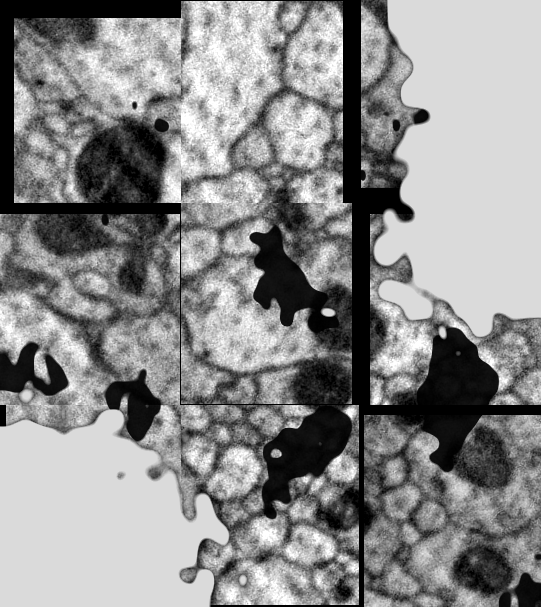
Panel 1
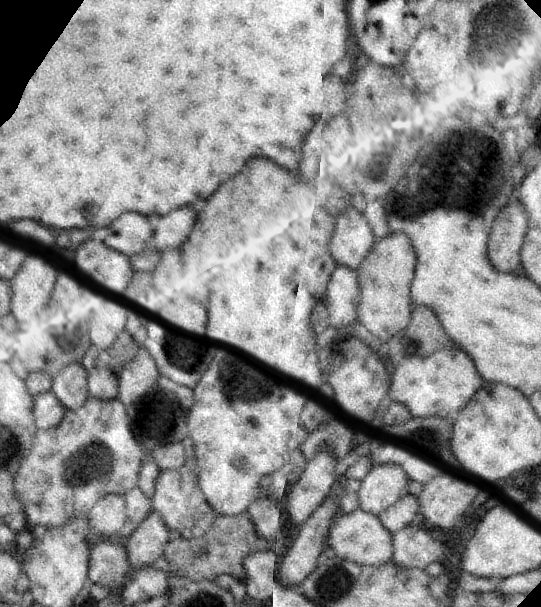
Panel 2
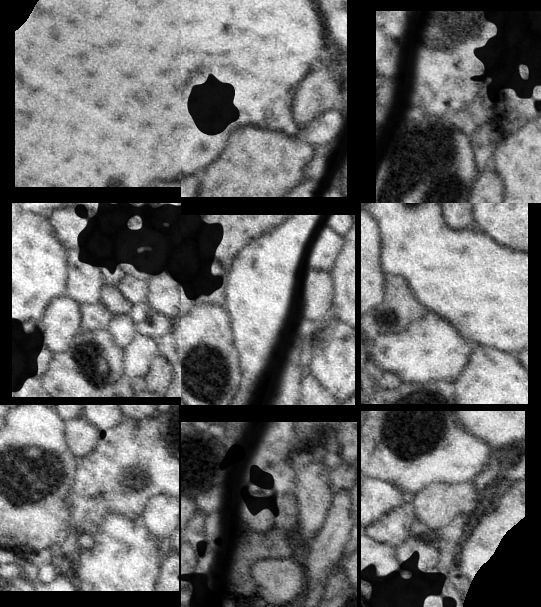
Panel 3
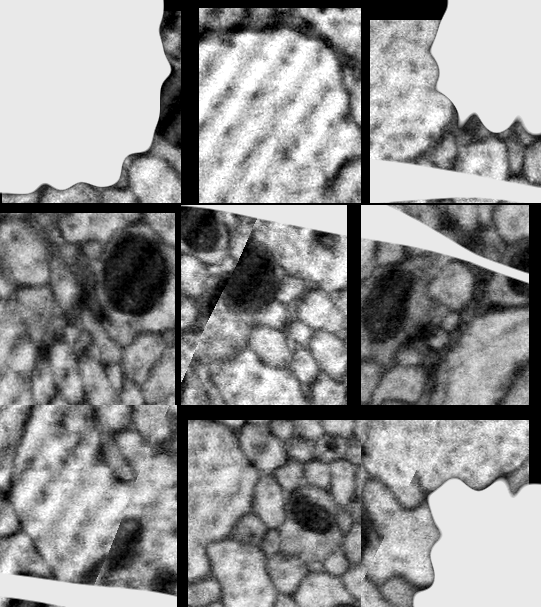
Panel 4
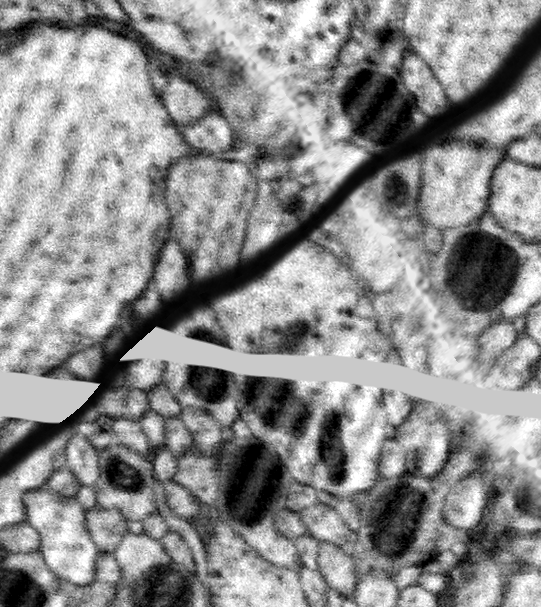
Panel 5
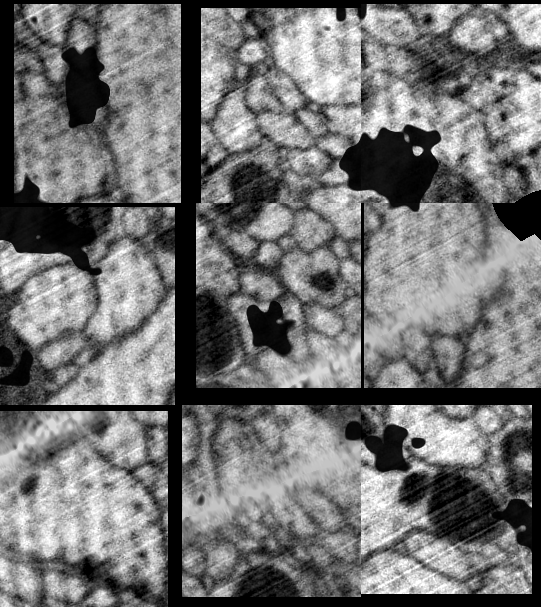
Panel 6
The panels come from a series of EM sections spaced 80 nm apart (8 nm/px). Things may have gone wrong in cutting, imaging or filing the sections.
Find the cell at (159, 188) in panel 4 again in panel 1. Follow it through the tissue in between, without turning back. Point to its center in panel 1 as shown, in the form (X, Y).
(219, 204)

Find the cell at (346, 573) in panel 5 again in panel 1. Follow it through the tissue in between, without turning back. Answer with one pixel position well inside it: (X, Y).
(540, 388)

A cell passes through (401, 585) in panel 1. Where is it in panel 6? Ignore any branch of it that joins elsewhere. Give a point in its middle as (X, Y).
(311, 230)

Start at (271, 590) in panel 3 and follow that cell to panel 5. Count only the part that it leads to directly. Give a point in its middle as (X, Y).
(462, 506)

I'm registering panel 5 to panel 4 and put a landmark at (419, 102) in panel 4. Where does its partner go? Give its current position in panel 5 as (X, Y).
(82, 308)

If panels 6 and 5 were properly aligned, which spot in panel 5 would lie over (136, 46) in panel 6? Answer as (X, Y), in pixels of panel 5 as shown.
(94, 279)

